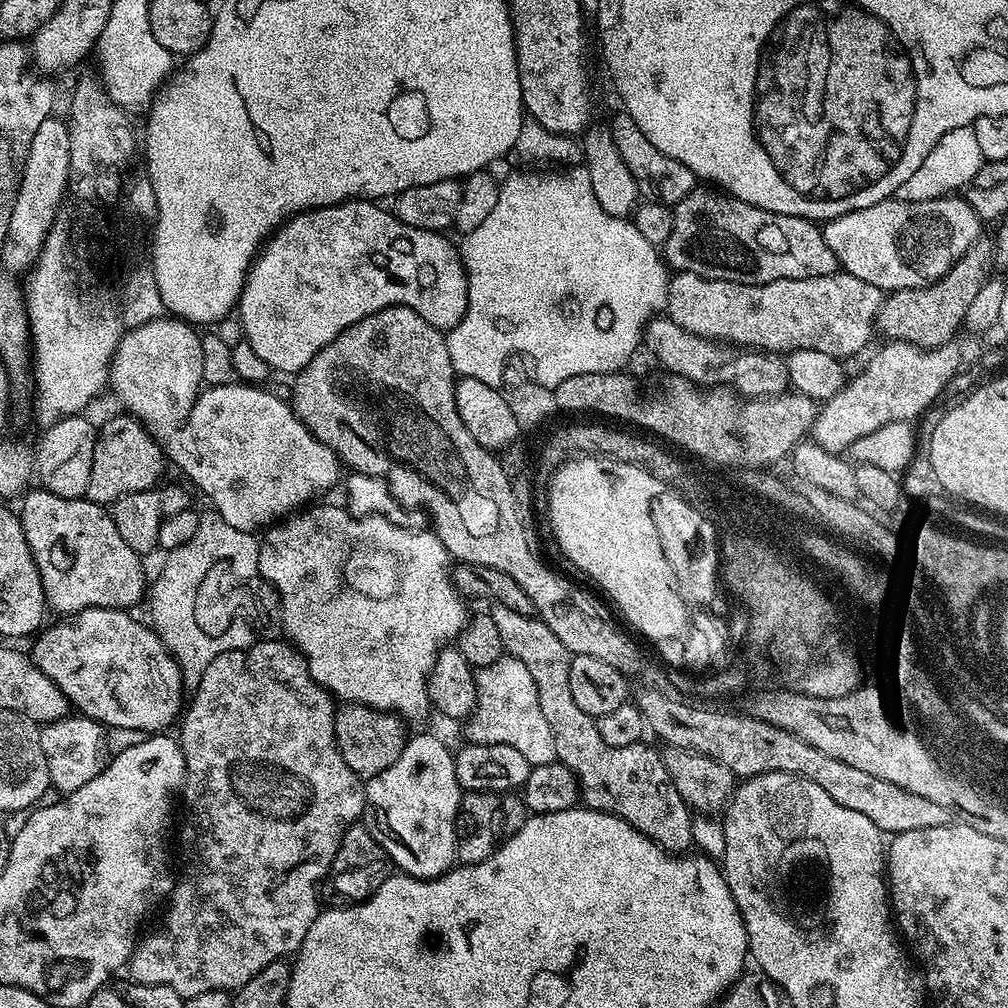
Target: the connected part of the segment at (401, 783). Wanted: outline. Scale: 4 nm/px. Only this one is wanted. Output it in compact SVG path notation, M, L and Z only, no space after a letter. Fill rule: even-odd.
M416 736L405 743L402 754L386 770L371 777L366 784L366 800L376 811L384 828L412 857L400 864L399 871L409 876L431 878L442 876L456 860L456 815L462 789L456 777L453 749L448 749L436 736Z

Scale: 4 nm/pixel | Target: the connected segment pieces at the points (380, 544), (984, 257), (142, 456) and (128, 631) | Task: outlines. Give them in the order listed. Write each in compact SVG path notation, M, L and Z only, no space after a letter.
M320 504L317 508L310 507L305 507L279 522L273 523L263 533L263 535L265 534L264 540L262 536L259 541L260 566L258 572L261 577L265 576L263 579L272 584L280 595L278 616L284 619L285 634L283 633L283 635L291 641L296 651L307 662L308 675L337 701L349 700L347 703L352 706L374 708L378 712L399 714L401 717L422 715L424 707L429 707L430 704L428 676L432 673L432 664L441 648L449 642L455 641L464 631L465 623L470 616L470 612L464 609L465 601L457 592L456 587L452 585L450 557L446 546L442 546L442 542L435 532L431 530L415 532L412 528L403 528L400 524L392 524L396 522L387 516L353 516L347 507L335 508L332 504Z
M991 239L975 240L966 250L958 263L953 264L951 270L934 284L927 284L925 288L903 288L900 292L893 292L883 297L880 313L876 316L875 331L880 332L889 341L901 340L919 348L940 348L953 339L956 331L961 331L966 310L970 310L970 302L978 298L978 290L986 279L985 270L994 252Z
M127 414L119 415L106 421L104 428L102 424L99 429L94 446L94 462L90 466L87 499L105 506L110 506L126 494L134 494L147 488L155 489L161 483L164 460L166 464L165 449L153 440L140 422Z
M87 608L84 612L75 613L74 619L68 618L65 620L68 620L65 624L56 624L53 628L45 627L43 631L35 637L35 640L37 639L36 645L30 649L30 655L32 661L59 686L64 697L68 699L69 705L71 705L79 715L90 720L95 720L97 724L107 726L108 728L133 728L134 730L142 730L146 734L156 734L161 730L167 729L164 727L166 727L176 715L177 717L181 715L182 704L180 708L180 699L182 699L184 695L186 696L184 678L180 674L180 668L176 664L176 659L173 658L172 653L168 651L167 645L164 644L164 641L156 635L155 631L153 631L147 623L144 623L145 625L139 624L139 622L132 617L132 614L119 608Z

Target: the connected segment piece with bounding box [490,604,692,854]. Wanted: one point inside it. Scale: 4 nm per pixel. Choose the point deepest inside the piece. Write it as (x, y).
(632, 782)

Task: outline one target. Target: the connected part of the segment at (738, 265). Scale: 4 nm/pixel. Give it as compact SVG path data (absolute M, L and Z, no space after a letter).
M704 186L674 205L670 238L662 245L662 256L667 267L677 273L693 272L707 280L725 280L731 284L805 280L811 276L834 276L838 272L834 250L830 250L823 231L813 221L767 212L742 202L737 196Z

